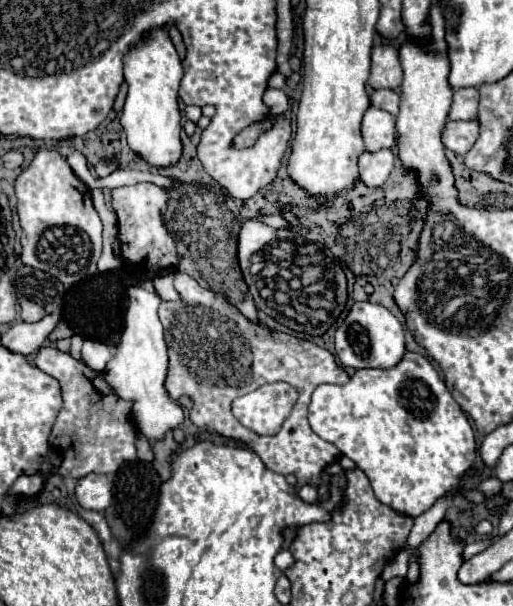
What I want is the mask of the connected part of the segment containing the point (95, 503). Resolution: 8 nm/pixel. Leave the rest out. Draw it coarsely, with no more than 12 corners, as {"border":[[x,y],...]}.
{"border":[[89,473],[77,481],[81,507],[105,511],[113,499],[105,475]]}

